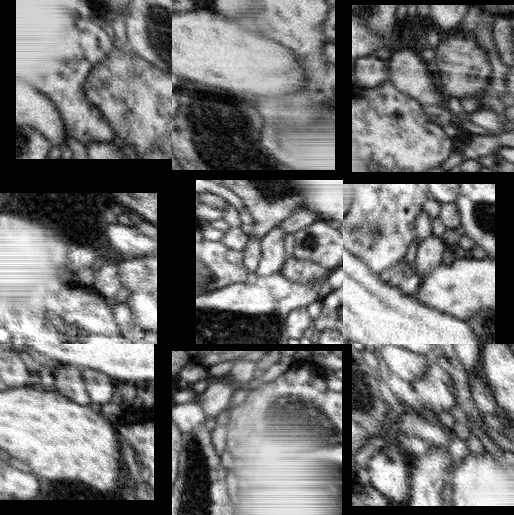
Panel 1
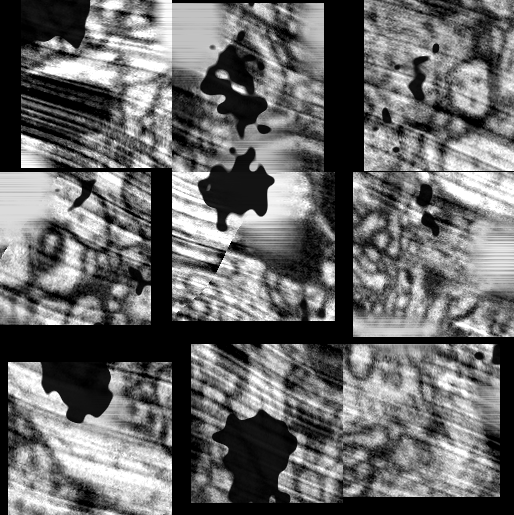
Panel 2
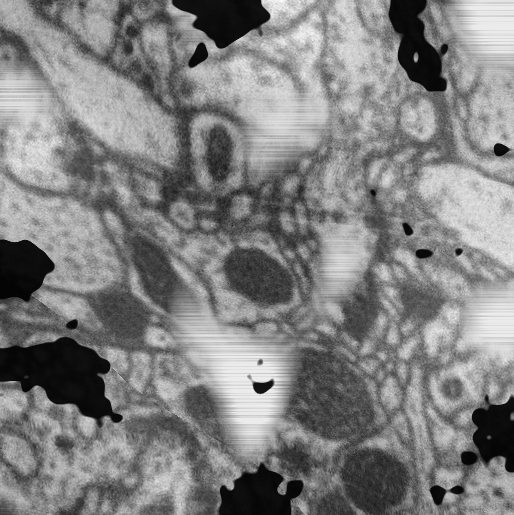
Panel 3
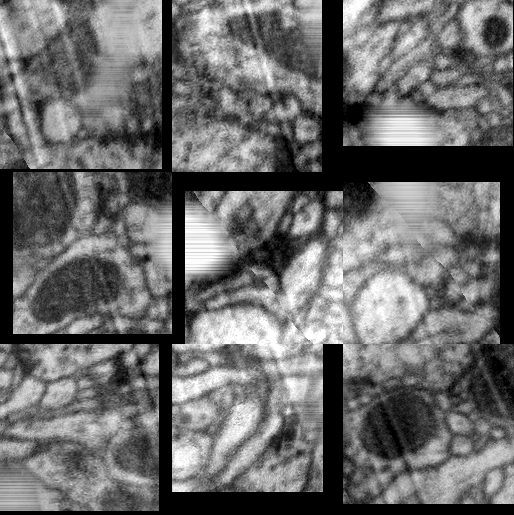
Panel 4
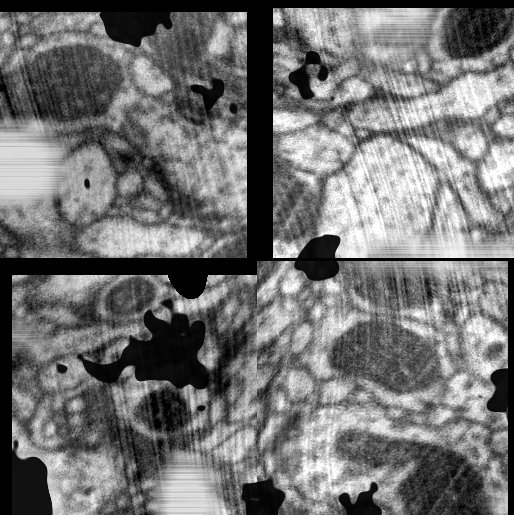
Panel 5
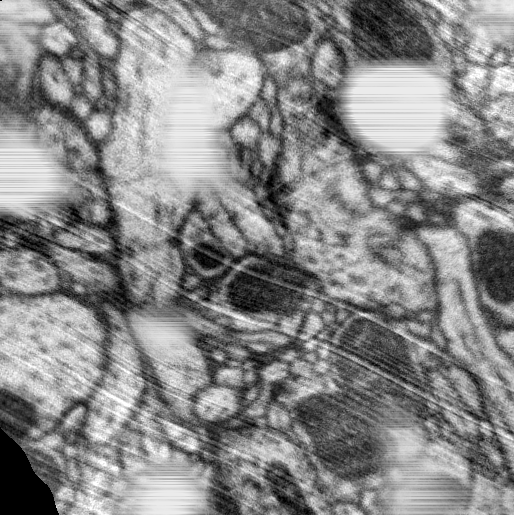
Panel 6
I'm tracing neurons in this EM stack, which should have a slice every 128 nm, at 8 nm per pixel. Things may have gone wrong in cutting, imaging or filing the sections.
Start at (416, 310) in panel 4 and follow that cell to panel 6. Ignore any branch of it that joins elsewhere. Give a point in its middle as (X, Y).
(223, 91)

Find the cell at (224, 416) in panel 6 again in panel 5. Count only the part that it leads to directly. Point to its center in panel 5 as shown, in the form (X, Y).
(510, 159)

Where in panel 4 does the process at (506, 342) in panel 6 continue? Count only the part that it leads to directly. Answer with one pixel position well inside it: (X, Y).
(58, 394)

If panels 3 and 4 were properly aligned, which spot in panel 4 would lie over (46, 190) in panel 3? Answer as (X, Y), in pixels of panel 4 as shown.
(310, 461)

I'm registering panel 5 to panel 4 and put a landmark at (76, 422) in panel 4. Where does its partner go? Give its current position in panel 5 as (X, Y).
(242, 477)

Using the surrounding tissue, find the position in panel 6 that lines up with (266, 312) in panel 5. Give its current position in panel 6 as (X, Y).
(259, 336)

